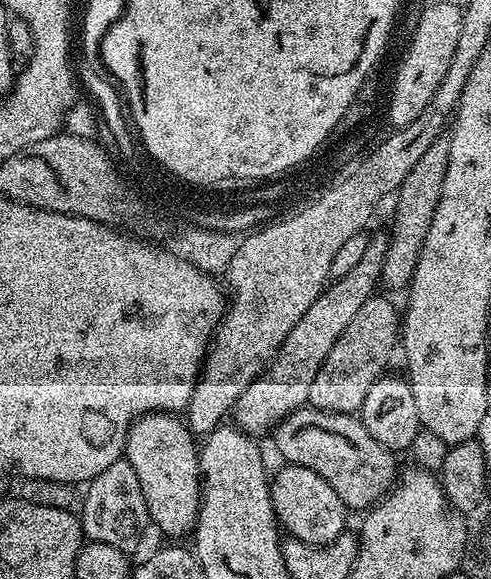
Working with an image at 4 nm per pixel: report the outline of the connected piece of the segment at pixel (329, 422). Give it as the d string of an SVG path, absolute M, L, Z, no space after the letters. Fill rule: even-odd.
M314 408L295 410L275 427L274 438L275 450L284 463L317 472L348 511L370 510L397 481L396 455L377 444L362 421L350 414L324 414Z

